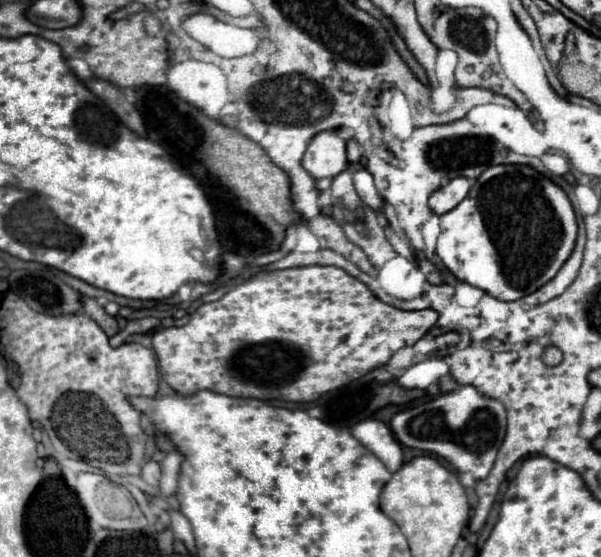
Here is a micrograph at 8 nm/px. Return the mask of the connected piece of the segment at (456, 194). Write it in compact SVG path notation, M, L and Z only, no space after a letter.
M460 176L460 178L450 180L444 188L436 190L430 196L430 202L428 202L430 204L430 210L434 214L444 214L444 212L456 208L466 198L468 190L470 190L470 180L468 178L462 178Z

